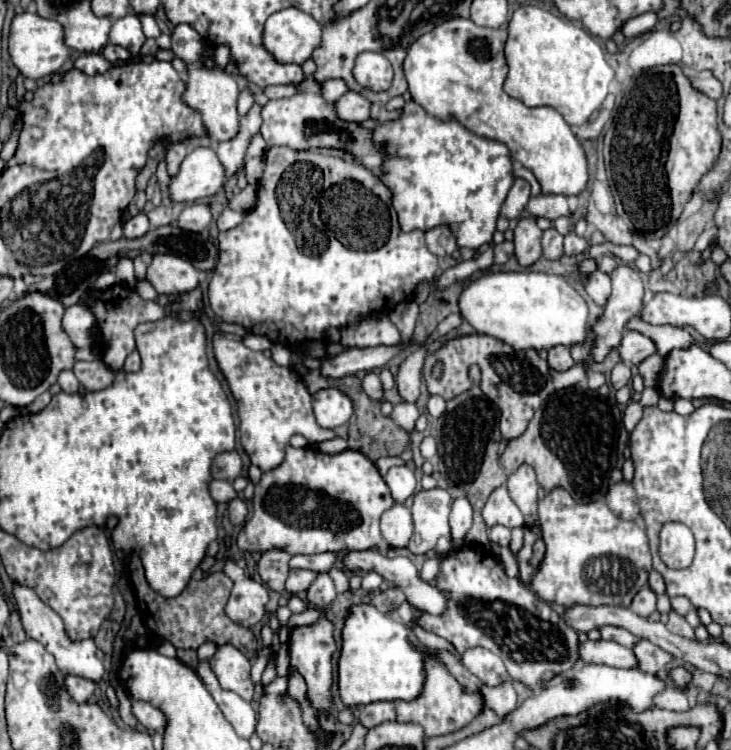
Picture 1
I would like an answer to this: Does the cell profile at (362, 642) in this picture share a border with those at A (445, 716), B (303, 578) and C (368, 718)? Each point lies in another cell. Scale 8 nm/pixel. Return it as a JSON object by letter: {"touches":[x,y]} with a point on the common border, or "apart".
{"A":{"touches":[421,689]},"B":"apart","C":{"touches":[374,701]}}

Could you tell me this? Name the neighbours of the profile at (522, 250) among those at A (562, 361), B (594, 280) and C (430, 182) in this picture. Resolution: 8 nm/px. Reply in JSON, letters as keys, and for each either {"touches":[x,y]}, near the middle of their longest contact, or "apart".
{"A":"apart","B":"apart","C":"apart"}

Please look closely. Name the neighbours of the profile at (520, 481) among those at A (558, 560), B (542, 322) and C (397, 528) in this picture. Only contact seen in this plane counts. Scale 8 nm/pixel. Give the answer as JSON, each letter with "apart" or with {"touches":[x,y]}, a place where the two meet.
{"A":{"touches":[537,511]},"B":"apart","C":"apart"}

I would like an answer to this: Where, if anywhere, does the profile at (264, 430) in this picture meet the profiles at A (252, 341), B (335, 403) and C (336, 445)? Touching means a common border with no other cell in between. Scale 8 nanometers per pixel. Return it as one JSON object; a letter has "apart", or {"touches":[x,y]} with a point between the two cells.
{"A":{"touches":[249,347]},"B":{"touches":[315,417]},"C":{"touches":[324,440]}}

